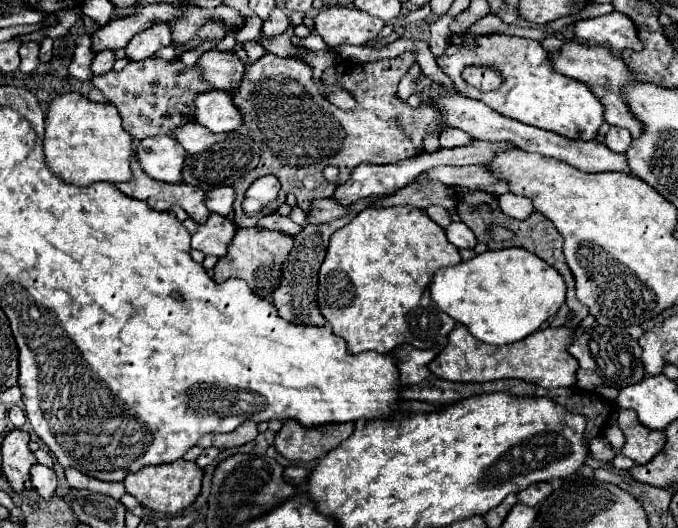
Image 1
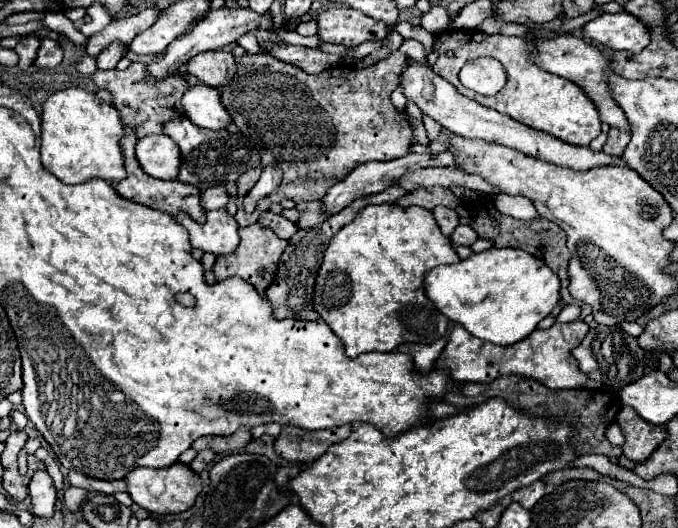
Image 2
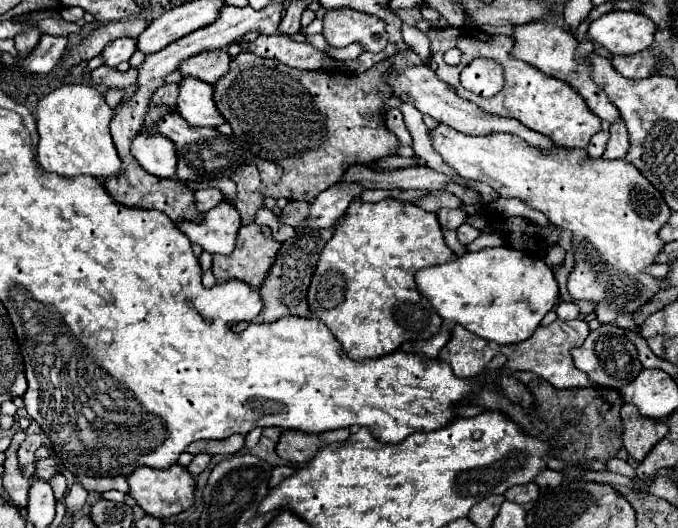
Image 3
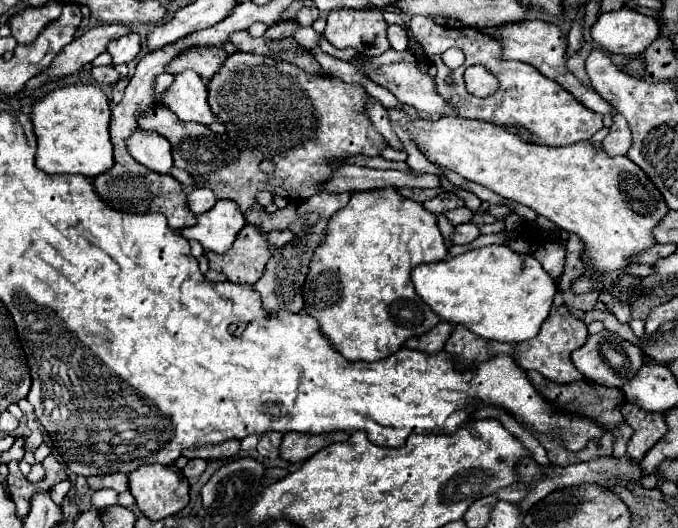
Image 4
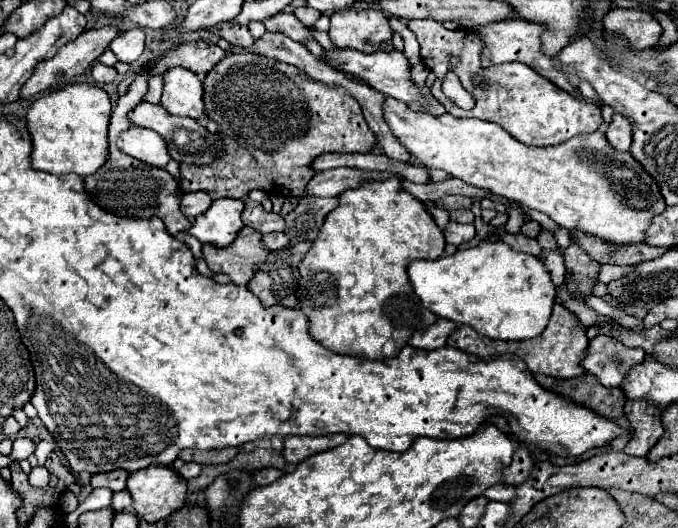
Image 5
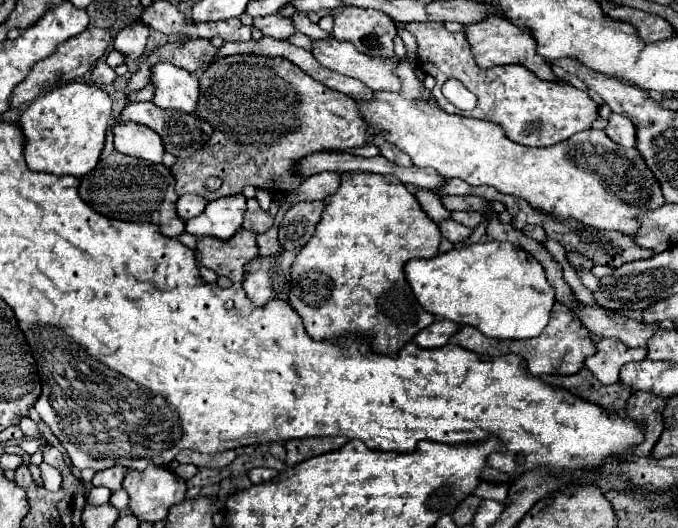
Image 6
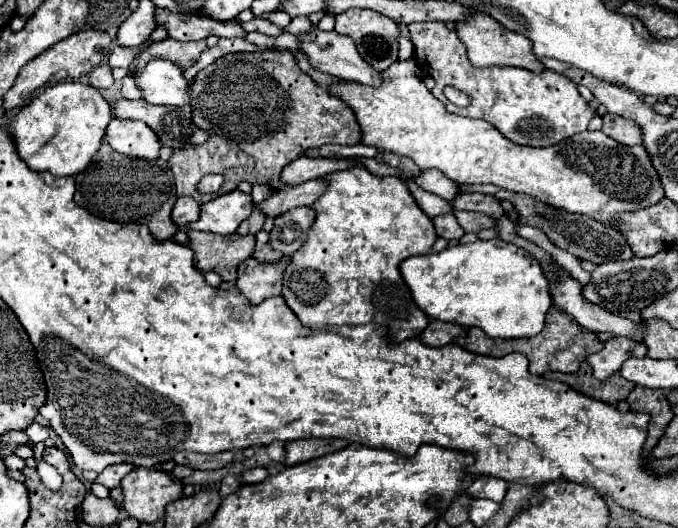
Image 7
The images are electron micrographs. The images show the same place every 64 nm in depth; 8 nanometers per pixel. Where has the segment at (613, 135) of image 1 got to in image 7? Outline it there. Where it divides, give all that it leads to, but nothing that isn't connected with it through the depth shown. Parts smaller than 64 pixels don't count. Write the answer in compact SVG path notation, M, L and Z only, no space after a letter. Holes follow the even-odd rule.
M608 112L602 116L602 120L604 120L602 132L606 136L612 136L614 140L618 140L620 144L626 144L626 146L642 144L642 130L636 122L616 116L616 114L608 114Z

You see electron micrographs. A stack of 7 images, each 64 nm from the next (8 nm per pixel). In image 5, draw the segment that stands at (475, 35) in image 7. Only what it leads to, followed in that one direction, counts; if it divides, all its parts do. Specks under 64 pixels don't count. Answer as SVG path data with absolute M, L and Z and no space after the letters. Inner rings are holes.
M506 18L506 20L500 20L500 22L478 26L474 30L474 34L482 42L482 52L480 52L482 68L486 68L490 64L502 64L502 62L522 62L522 64L530 66L534 72L538 72L542 78L554 82L556 86L564 88L570 94L576 94L576 88L572 88L570 82L566 82L564 74L558 72L552 66L550 58L540 52L540 34L542 34L542 30L544 30L544 26L532 24L532 22L526 22L526 20L520 20L520 18Z

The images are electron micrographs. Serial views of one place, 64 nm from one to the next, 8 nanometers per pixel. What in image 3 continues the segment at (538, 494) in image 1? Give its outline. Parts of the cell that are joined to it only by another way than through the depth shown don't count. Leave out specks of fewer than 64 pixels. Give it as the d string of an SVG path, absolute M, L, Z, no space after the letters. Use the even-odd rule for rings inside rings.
M528 482L528 484L522 484L522 486L512 486L508 488L508 492L504 492L504 498L510 500L510 502L516 502L516 504L528 504L528 502L534 502L540 494L540 488L534 484L534 482Z

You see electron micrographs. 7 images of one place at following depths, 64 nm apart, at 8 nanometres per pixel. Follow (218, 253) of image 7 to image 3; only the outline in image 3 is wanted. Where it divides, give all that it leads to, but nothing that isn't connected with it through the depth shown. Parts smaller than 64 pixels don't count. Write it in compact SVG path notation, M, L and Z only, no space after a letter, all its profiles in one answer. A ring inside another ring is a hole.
M252 222L252 224L240 228L236 248L232 250L232 254L228 254L228 256L214 254L212 256L212 272L220 282L234 278L234 280L246 282L252 288L258 288L262 284L262 280L266 278L266 272L270 270L278 250L280 250L280 244L276 240L272 240L270 228L268 226L258 226L256 222Z

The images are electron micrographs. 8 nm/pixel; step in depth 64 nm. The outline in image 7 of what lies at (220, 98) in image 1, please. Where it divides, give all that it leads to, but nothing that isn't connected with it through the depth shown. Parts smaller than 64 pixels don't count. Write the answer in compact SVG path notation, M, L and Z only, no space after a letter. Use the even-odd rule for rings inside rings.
M152 60L144 66L142 72L130 70L130 76L136 82L136 88L142 92L142 100L148 104L164 106L188 106L190 98L190 80L184 80L182 68L168 64L166 60Z

